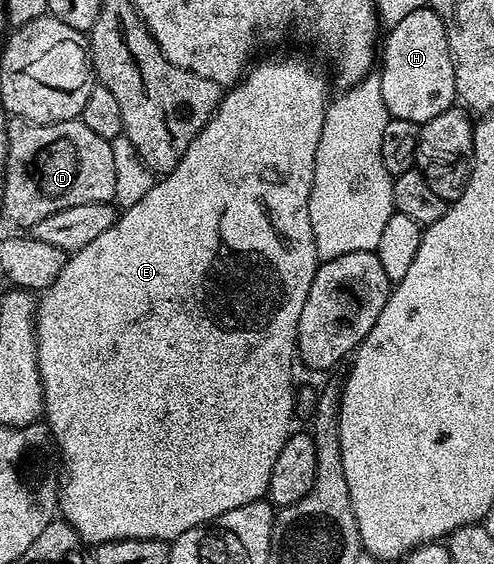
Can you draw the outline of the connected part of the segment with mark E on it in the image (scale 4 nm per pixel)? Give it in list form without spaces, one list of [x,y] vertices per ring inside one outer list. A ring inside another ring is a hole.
[[[267,59],[264,63],[259,63],[250,68],[243,78],[224,94],[219,107],[213,113],[213,117],[193,137],[189,149],[177,161],[175,168],[168,175],[156,178],[155,183],[137,201],[137,205],[126,208],[116,218],[115,223],[101,237],[89,241],[85,249],[74,252],[68,258],[65,269],[57,273],[57,281],[49,285],[46,291],[38,296],[35,309],[35,344],[37,345],[37,365],[39,366],[39,376],[43,382],[43,414],[45,422],[51,428],[51,437],[55,441],[57,455],[61,463],[61,486],[59,489],[59,511],[62,518],[70,523],[79,532],[79,538],[87,545],[98,545],[117,541],[118,539],[162,539],[164,541],[174,541],[194,527],[202,527],[205,523],[212,523],[217,517],[229,513],[233,509],[241,509],[241,505],[260,502],[267,494],[269,477],[273,473],[273,465],[277,461],[281,448],[285,446],[287,436],[292,434],[293,420],[295,419],[294,401],[296,384],[291,384],[291,362],[296,362],[297,329],[301,321],[301,309],[305,309],[305,297],[309,297],[309,285],[313,285],[313,277],[317,273],[320,265],[317,245],[313,241],[313,225],[309,221],[309,193],[313,185],[313,165],[317,157],[317,141],[321,141],[321,125],[325,121],[329,94],[327,95],[327,79],[311,63],[306,63],[303,59]]]

